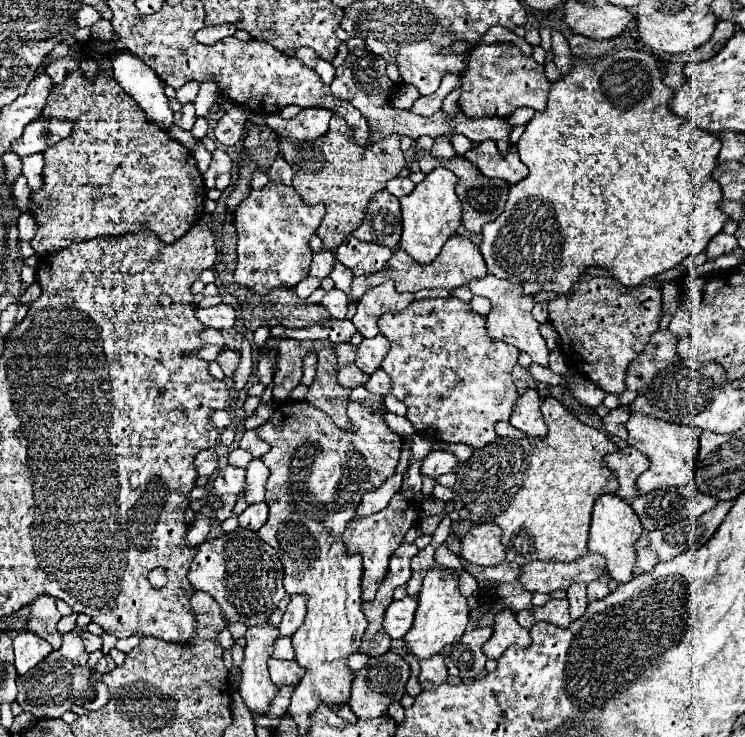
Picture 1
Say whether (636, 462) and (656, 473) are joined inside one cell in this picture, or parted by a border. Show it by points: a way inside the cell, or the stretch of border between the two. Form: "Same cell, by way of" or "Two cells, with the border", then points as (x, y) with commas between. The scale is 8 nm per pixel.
Two cells, with the border (628, 445), (645, 454), (650, 462), (649, 468), (637, 478), (636, 491), (638, 495)

